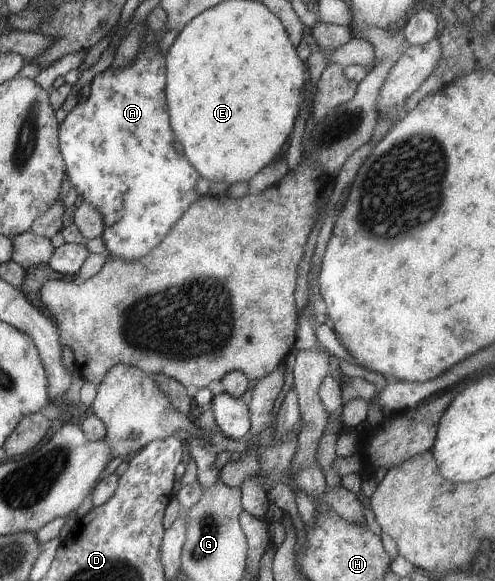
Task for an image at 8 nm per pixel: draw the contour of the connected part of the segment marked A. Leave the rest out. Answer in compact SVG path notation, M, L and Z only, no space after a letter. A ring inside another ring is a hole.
M148 27L137 58L130 65L106 68L98 73L91 81L88 99L78 102L59 125L59 144L71 187L84 202L95 206L102 214L104 231L101 237L108 253L129 262L142 259L154 249L200 197L196 192L196 182L201 178L199 173L187 157L174 148L177 137L172 133L165 92L166 55L154 41L156 35Z

